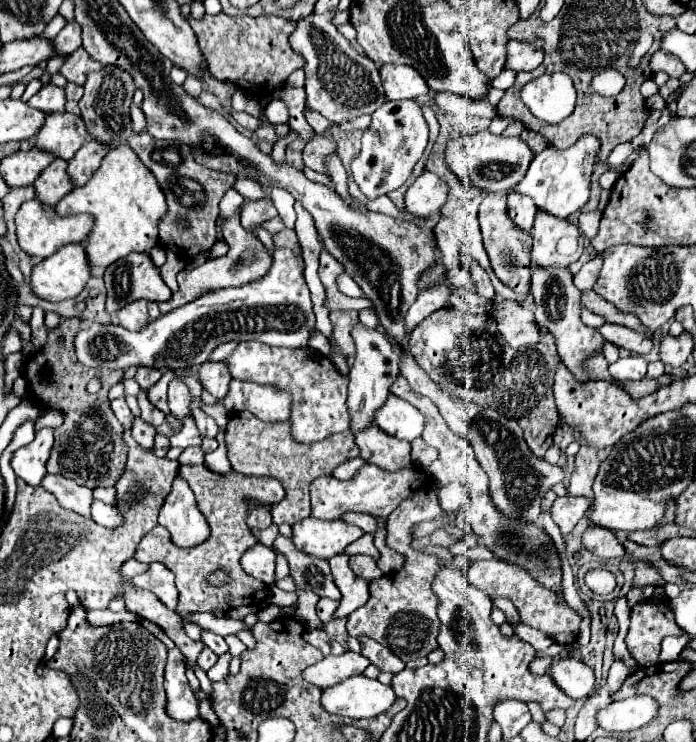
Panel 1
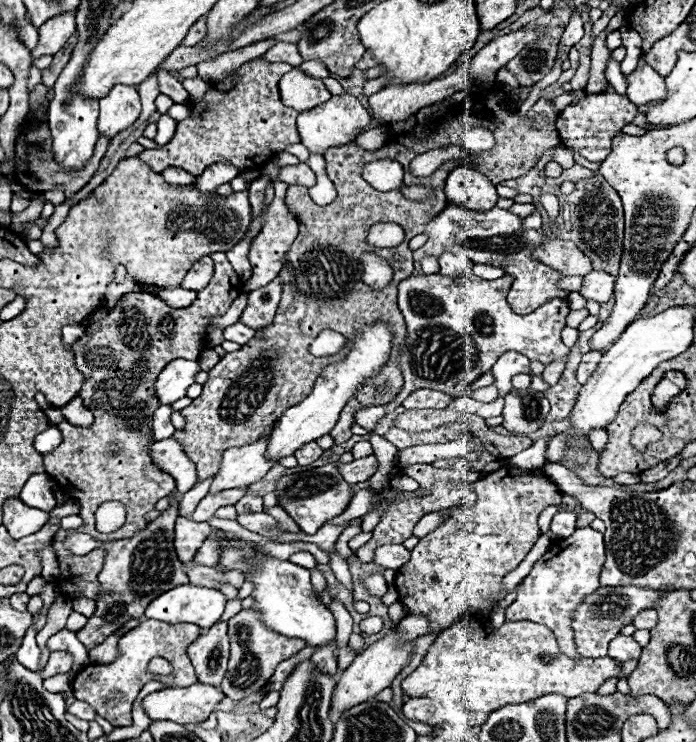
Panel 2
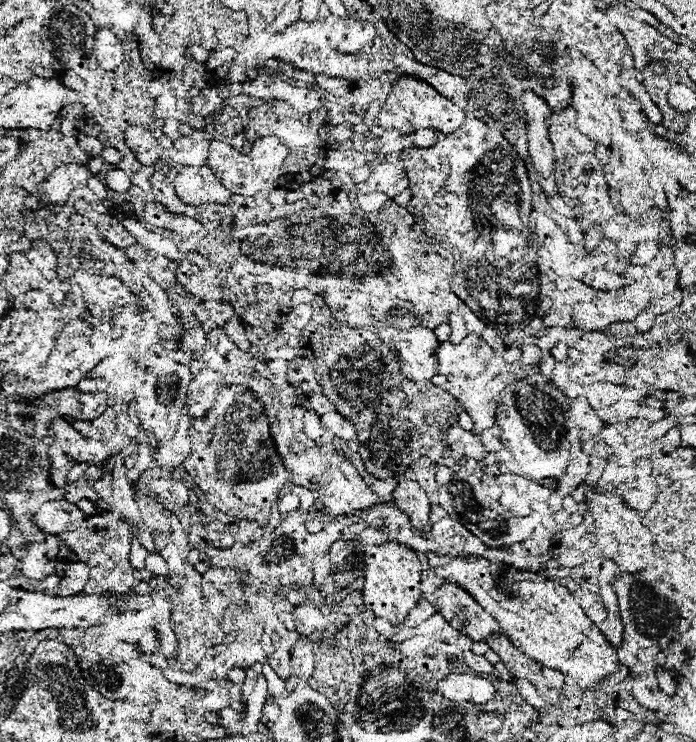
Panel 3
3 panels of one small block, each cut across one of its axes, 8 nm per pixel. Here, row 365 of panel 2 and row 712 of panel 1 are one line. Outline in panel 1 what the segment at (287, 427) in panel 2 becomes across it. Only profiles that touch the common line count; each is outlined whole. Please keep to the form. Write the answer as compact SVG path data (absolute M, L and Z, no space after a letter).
M364 674L352 676L332 688L326 688L322 694L322 706L340 716L348 718L374 718L384 714L396 700L392 686L386 686Z

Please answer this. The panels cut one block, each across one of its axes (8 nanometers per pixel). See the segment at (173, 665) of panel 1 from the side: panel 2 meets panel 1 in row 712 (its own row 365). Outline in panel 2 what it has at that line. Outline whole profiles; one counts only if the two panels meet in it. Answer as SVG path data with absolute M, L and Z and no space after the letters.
M178 358L170 362L162 374L156 378L156 396L160 404L172 404L186 396L186 390L196 382L196 374L200 372L198 362L188 362Z

